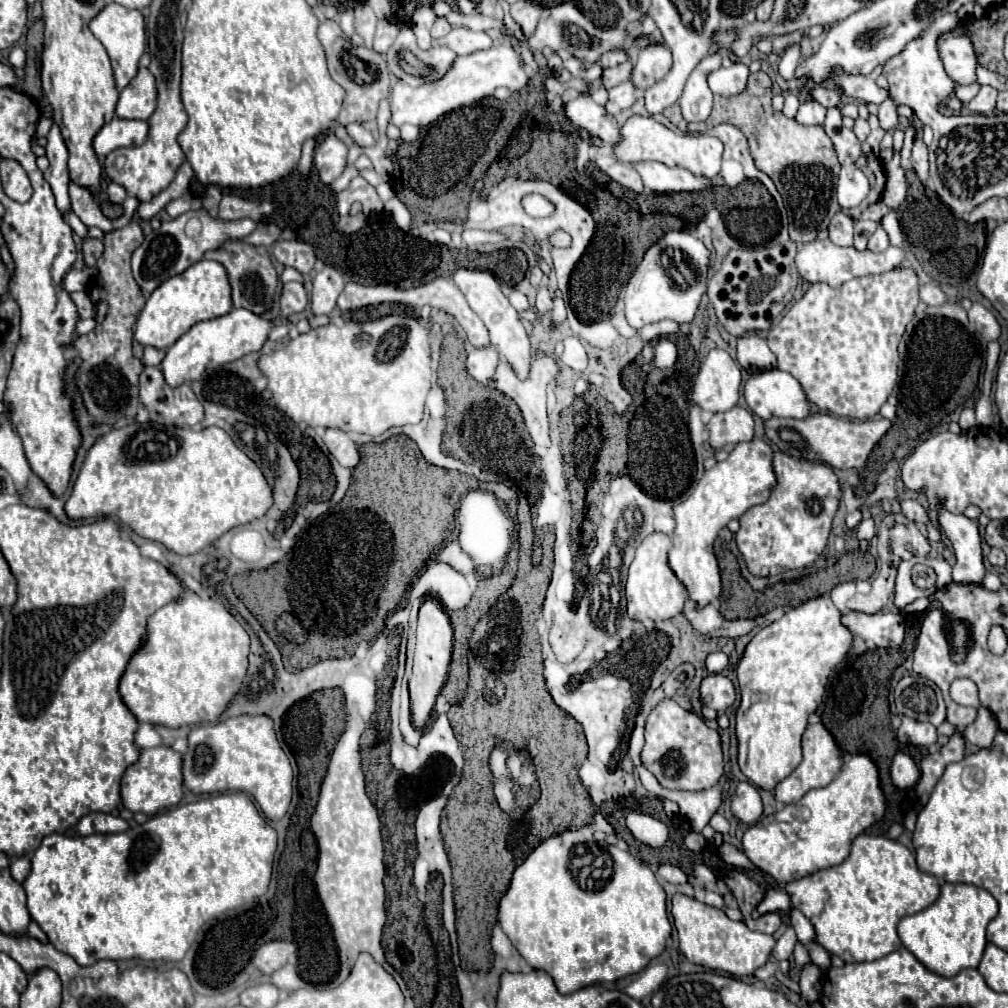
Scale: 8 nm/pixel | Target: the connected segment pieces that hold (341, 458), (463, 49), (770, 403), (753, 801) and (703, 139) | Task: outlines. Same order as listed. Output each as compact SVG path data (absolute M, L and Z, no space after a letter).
M325 429L323 441L325 441L329 453L335 455L337 461L343 467L353 469L357 465L357 461L359 461L357 445L351 441L351 437L345 431L341 431L341 429Z
M453 27L445 37L437 39L437 43L453 49L457 55L469 55L479 49L489 49L493 45L493 39L481 31L471 31L467 27Z
M767 369L751 375L745 383L745 401L761 419L805 419L805 415L811 415L811 405L801 383L779 369Z
M741 781L737 787L735 787L735 795L731 799L731 813L743 823L743 825L753 825L763 809L761 809L761 797L759 797L759 791L749 785L747 781Z
M633 115L627 119L627 123L621 127L623 141L615 147L615 155L623 163L635 163L643 159L651 161L661 161L669 167L683 167L689 169L697 177L707 177L713 179L719 175L721 169L721 153L723 153L723 143L721 139L705 133L675 133L667 129L665 125L657 123L653 117L641 117Z

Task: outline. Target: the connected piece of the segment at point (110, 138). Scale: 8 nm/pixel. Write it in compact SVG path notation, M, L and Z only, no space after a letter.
M113 117L111 123L103 125L99 133L93 139L93 149L97 157L109 155L113 149L119 147L137 147L145 143L145 135L149 135L149 123L147 121L131 121Z

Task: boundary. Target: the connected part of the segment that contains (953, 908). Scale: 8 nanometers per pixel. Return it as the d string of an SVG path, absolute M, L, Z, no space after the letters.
M945 883L941 887L939 899L915 913L907 915L899 921L899 937L901 943L933 973L943 975L943 977L953 977L961 969L967 967L977 967L985 945L985 929L989 921L997 915L997 901L995 897L977 885L967 885L967 883Z

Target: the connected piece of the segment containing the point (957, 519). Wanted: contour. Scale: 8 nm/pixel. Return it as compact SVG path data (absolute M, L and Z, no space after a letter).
M941 511L939 525L947 533L957 559L957 563L953 565L953 581L965 585L981 583L987 571L983 565L977 521L971 521L965 515L953 515L949 511Z

